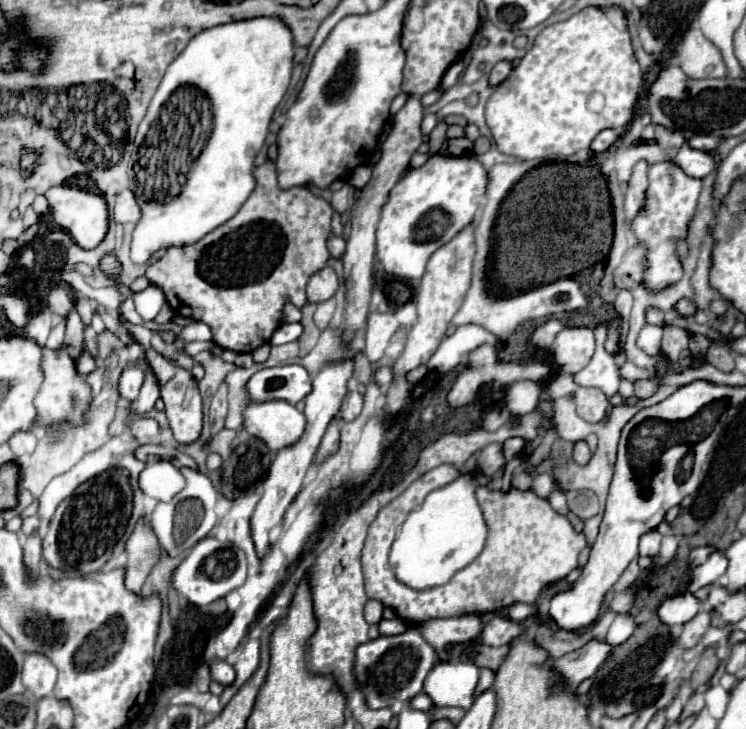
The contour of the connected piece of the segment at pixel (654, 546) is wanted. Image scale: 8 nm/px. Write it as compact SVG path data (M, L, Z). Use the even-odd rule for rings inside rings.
M650 531L640 539L640 555L654 555L654 551L658 551L660 547L660 539L662 535L658 531Z

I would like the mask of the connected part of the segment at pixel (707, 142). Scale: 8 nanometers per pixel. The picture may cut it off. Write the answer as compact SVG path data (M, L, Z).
M696 135L696 137L688 139L688 145L690 145L692 149L712 153L712 151L716 151L716 147L718 147L718 139L716 139L716 137L710 137L710 135Z

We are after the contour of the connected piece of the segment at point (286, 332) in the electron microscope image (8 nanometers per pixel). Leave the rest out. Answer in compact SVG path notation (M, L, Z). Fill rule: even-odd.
M282 323L272 339L270 339L270 345L282 345L282 343L288 343L288 341L296 341L298 337L302 335L302 325L300 323Z

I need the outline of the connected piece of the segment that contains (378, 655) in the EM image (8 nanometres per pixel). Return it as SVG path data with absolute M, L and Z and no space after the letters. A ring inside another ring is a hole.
M416 627L406 629L400 635L378 635L356 647L354 677L360 685L366 705L370 709L392 707L396 701L410 701L422 691L426 673L436 663L436 649L420 635Z

